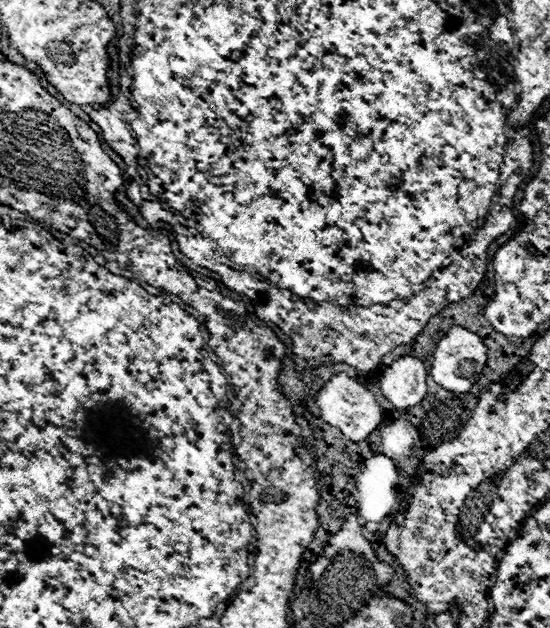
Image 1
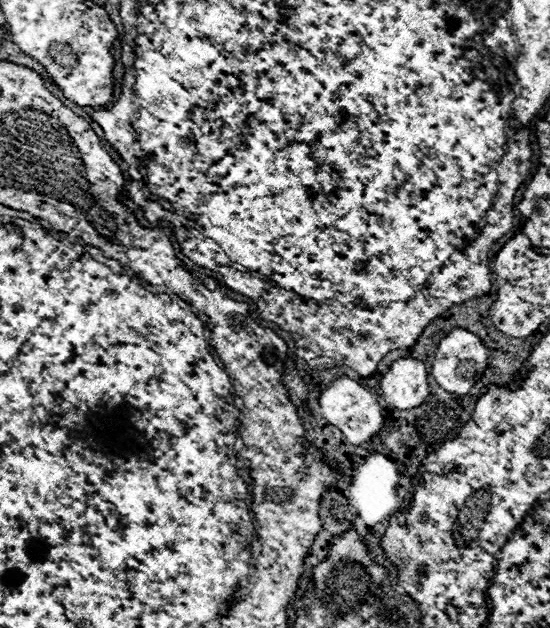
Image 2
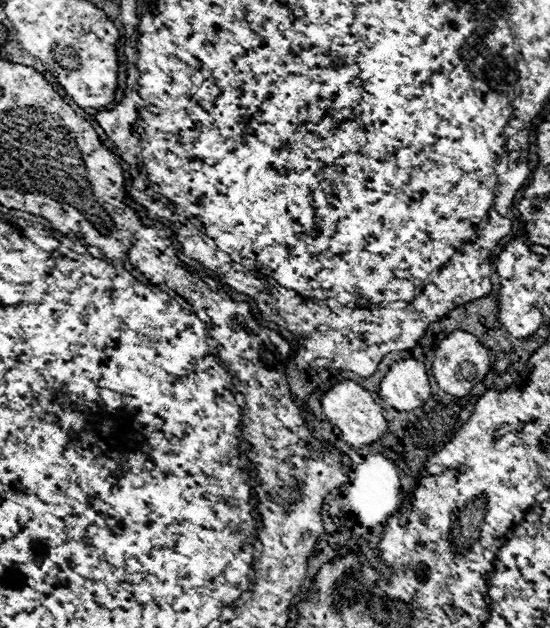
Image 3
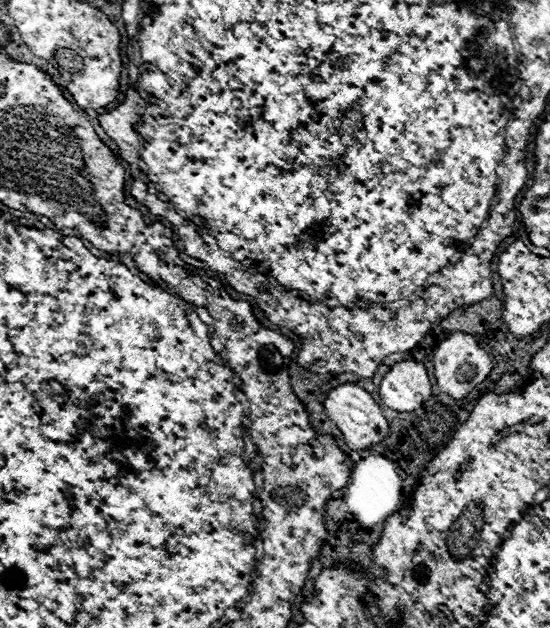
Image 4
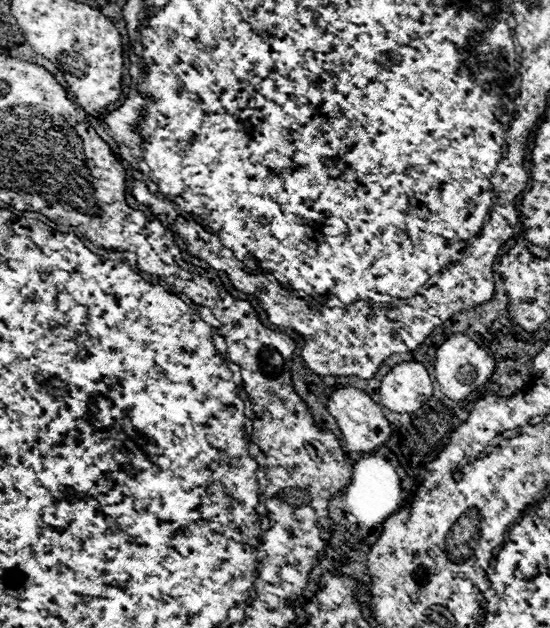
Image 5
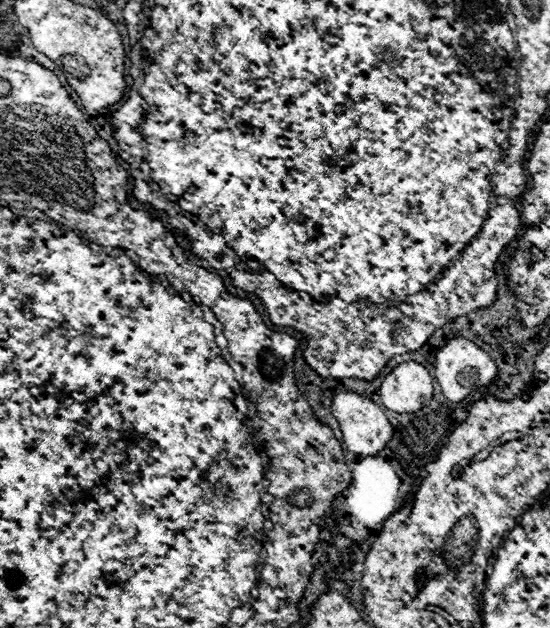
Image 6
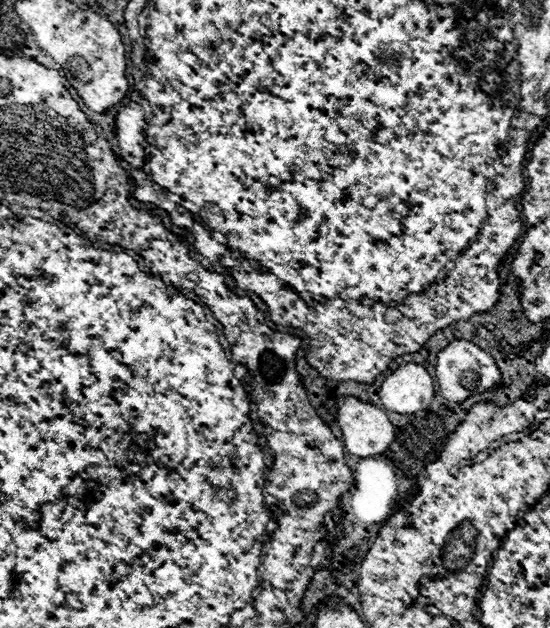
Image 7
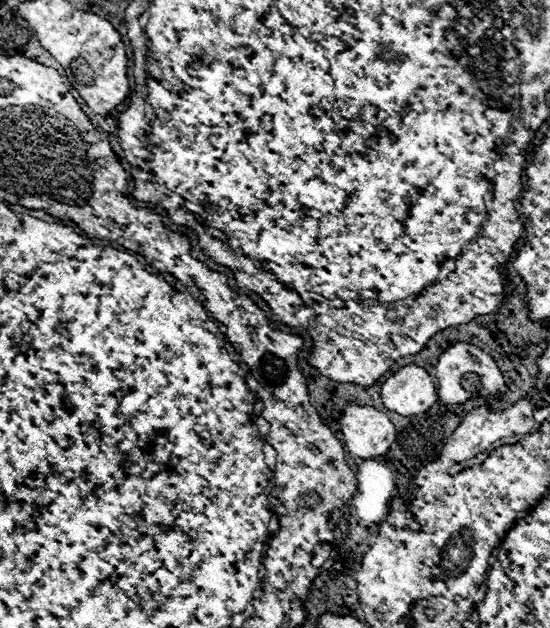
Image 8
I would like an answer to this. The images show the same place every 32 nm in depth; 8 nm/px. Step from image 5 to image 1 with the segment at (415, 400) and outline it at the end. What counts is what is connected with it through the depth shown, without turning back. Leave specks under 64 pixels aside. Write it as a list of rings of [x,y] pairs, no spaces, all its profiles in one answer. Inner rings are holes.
[[[414,356],[394,360],[380,376],[382,394],[398,408],[416,406],[426,396],[426,368]]]

